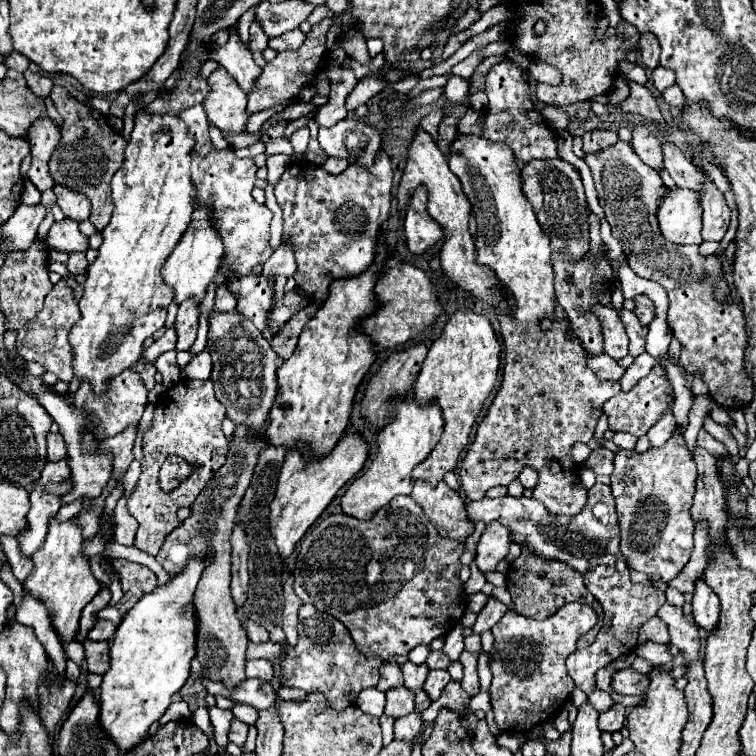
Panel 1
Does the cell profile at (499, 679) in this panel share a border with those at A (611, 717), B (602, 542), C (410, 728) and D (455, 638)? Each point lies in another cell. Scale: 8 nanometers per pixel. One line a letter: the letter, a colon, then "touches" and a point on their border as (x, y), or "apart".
A: apart
B: touches (568, 670)
C: apart
D: apart

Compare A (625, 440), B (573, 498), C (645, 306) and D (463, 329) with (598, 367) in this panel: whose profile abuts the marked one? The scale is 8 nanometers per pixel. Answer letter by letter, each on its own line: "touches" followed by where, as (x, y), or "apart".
A: apart
B: touches (595, 373)
C: apart
D: apart

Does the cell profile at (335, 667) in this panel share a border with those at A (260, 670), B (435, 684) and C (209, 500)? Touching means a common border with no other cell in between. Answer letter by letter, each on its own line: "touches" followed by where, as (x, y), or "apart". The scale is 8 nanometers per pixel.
A: touches (261, 658)
B: apart
C: touches (245, 650)

